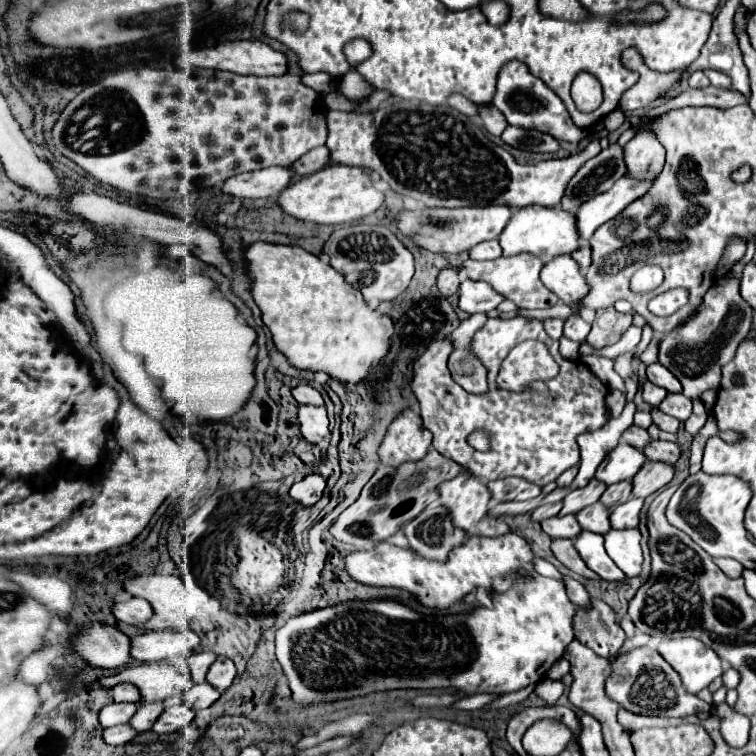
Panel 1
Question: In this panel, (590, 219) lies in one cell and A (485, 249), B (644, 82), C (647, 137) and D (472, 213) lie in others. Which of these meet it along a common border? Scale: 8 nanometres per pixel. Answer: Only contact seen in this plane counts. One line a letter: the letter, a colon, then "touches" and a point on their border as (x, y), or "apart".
A: apart
B: apart
C: touches (640, 179)
D: apart

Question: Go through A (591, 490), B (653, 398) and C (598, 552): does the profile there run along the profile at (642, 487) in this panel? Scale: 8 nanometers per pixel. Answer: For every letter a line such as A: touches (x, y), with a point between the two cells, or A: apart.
A: apart
B: apart
C: apart

